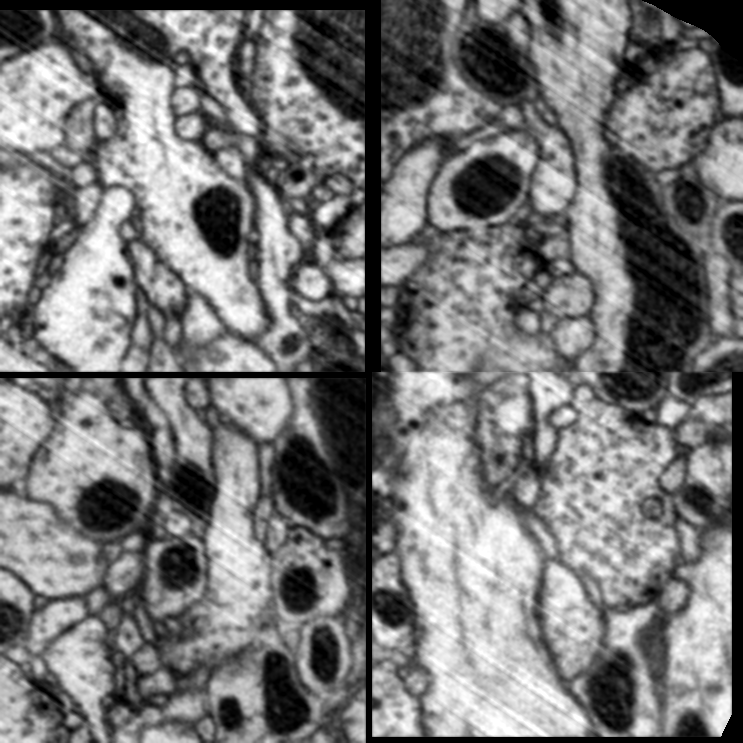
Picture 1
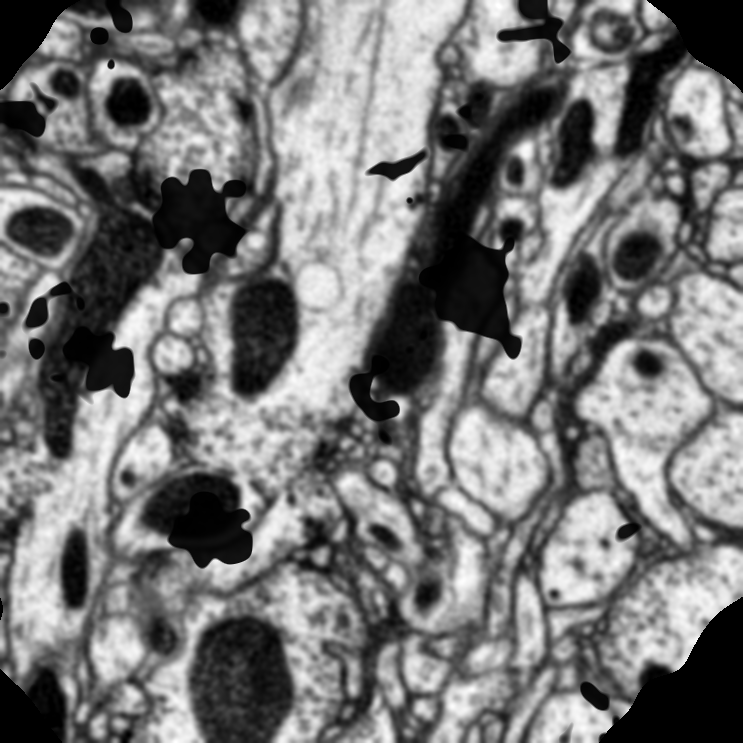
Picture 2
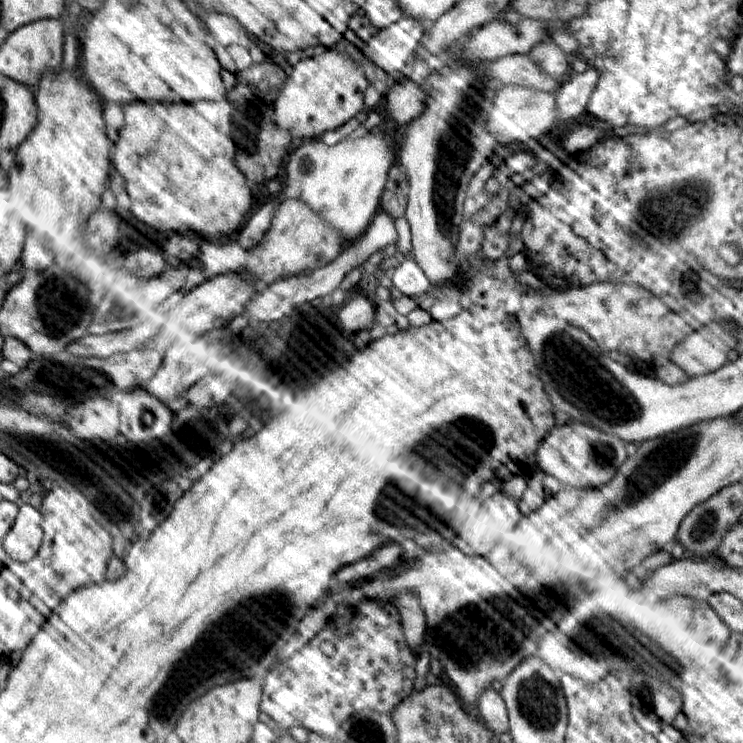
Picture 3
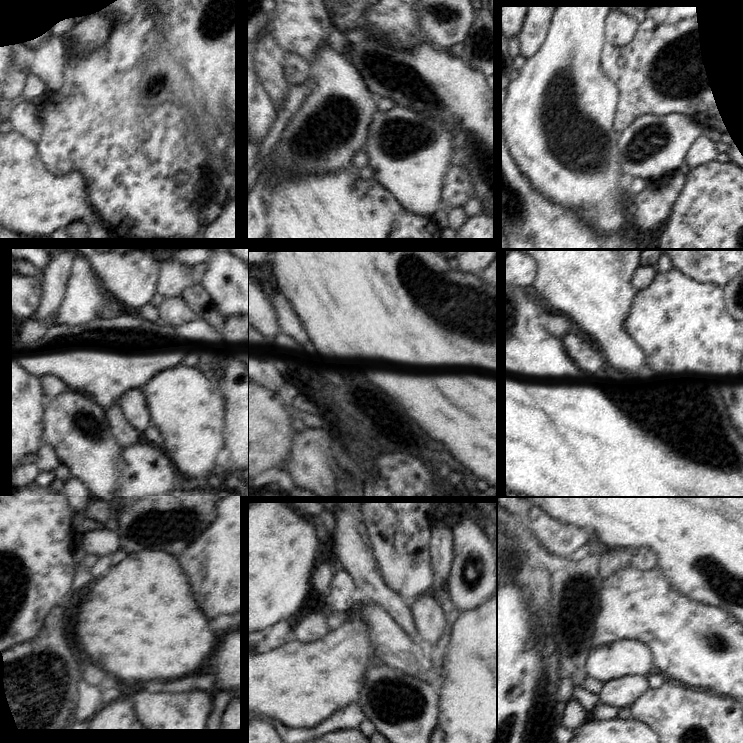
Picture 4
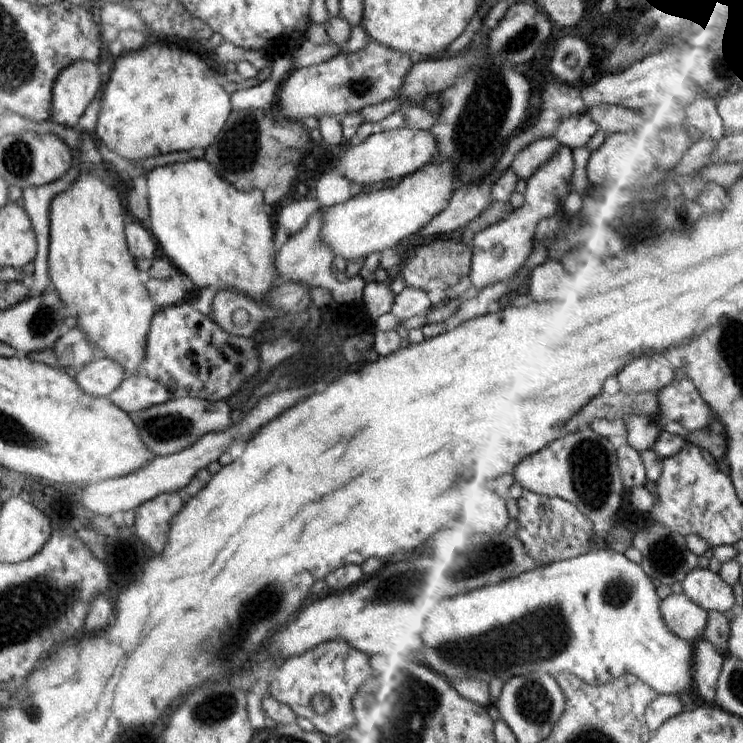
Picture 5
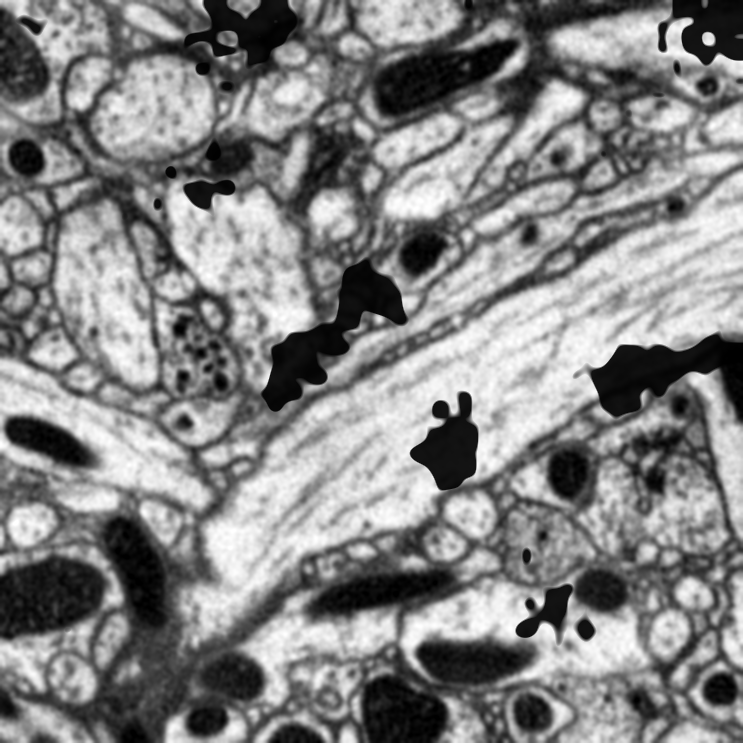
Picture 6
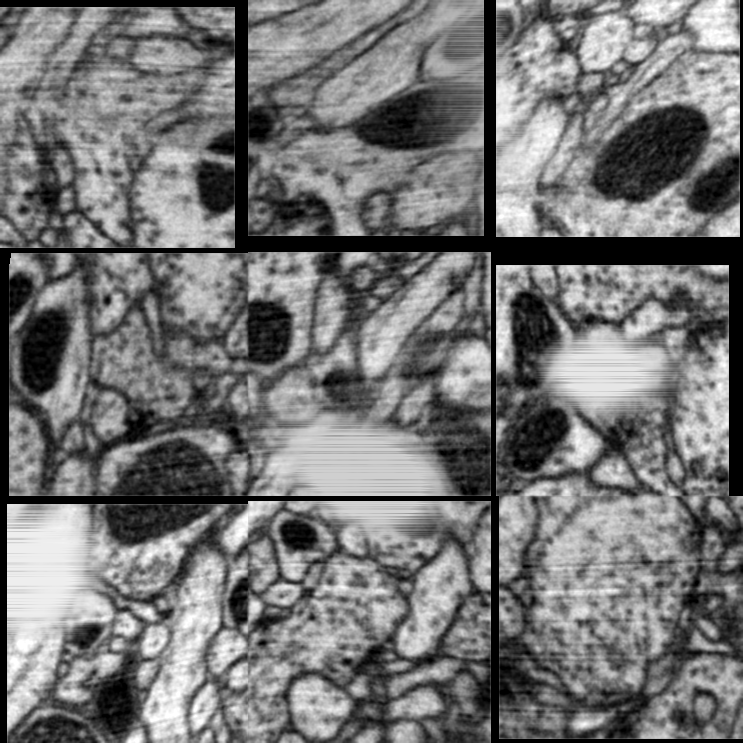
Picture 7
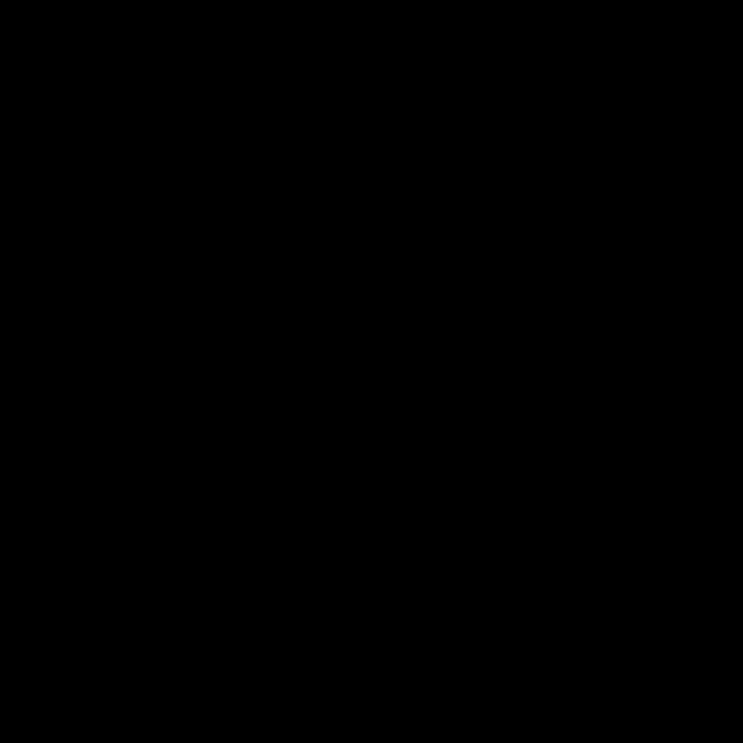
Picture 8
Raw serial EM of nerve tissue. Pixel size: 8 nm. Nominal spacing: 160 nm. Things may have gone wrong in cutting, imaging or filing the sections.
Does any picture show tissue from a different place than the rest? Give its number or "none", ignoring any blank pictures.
7

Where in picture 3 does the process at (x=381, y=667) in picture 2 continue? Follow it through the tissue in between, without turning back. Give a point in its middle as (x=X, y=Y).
(x=572, y=98)

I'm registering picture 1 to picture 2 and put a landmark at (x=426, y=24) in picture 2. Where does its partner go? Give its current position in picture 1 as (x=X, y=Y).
(x=452, y=704)

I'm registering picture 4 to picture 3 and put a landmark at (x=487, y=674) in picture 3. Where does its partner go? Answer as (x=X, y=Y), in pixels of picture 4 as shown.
(x=638, y=201)

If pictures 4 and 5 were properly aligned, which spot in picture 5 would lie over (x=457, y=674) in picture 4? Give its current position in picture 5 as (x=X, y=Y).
(x=63, y=387)

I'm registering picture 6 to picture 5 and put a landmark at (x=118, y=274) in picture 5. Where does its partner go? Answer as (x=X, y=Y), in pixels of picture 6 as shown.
(x=121, y=268)

